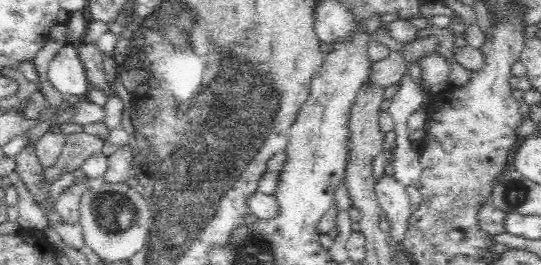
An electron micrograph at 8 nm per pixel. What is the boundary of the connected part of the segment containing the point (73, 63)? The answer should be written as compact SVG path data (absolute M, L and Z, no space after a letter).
M67 43L61 47L59 52L48 63L47 75L49 81L51 81L51 85L55 87L59 93L62 93L63 97L77 95L84 98L91 88L85 73L85 68L81 63L76 44Z

